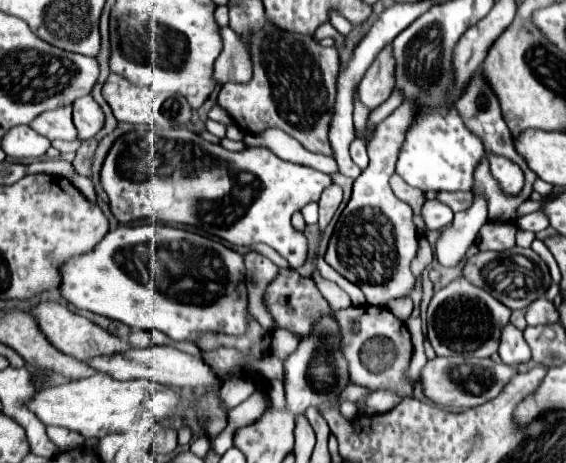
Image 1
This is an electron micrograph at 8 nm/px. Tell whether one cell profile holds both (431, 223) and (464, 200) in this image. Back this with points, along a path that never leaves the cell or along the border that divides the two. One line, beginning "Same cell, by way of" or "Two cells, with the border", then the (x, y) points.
Two cells, with the border (437, 199), (438, 201), (441, 201), (444, 205), (448, 205), (448, 207), (450, 207), (450, 209), (452, 209), (452, 211), (455, 214)

